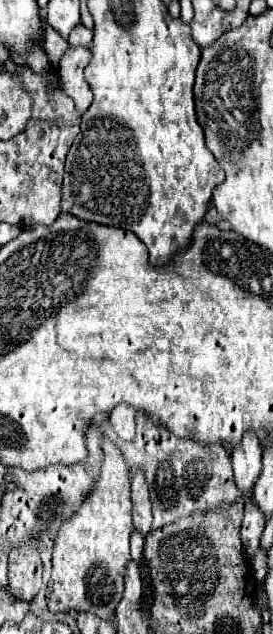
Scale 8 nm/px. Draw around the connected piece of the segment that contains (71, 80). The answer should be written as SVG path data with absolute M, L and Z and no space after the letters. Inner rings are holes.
M69 47L61 57L57 69L61 87L63 91L67 91L67 97L75 101L75 109L79 115L83 115L93 101L93 93L83 77L83 69L89 65L89 61L91 61L91 51L87 47Z

